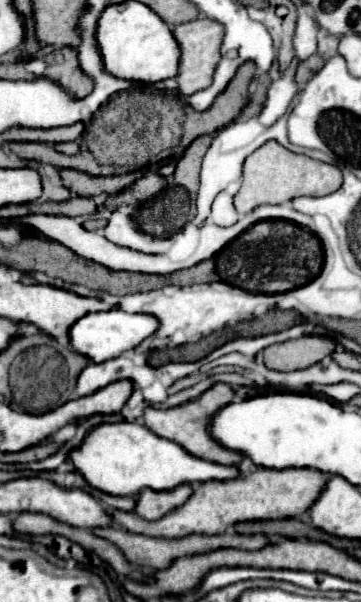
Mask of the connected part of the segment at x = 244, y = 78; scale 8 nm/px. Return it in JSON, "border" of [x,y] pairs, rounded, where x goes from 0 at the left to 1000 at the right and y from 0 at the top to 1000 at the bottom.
{"border":[[[676,103],[654,116],[626,150],[598,159],[593,173],[576,183],[543,186],[526,176],[515,176],[515,203],[510,203],[515,239],[526,239],[543,226],[587,223],[620,213],[632,203],[643,203],[659,193],[659,186],[681,173],[681,150],[704,126],[704,116],[709,116],[704,103]]]}

